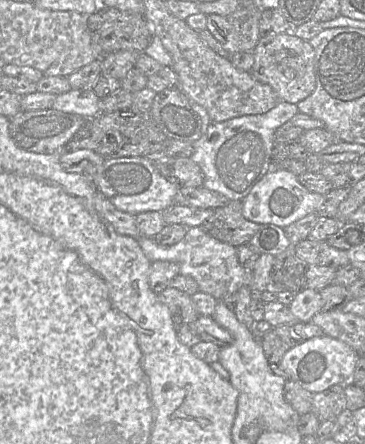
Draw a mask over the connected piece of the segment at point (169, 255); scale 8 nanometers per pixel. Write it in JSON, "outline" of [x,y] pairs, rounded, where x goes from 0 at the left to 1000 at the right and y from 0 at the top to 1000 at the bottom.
{"outline":[[[526,511],[510,532],[479,552],[447,556],[422,536],[373,538],[414,592],[468,588],[493,599],[493,617],[526,624],[545,644],[545,655],[584,667],[597,680],[668,646],[688,646],[693,613],[671,606],[655,590],[652,559],[611,547],[573,529],[556,511]]]}

